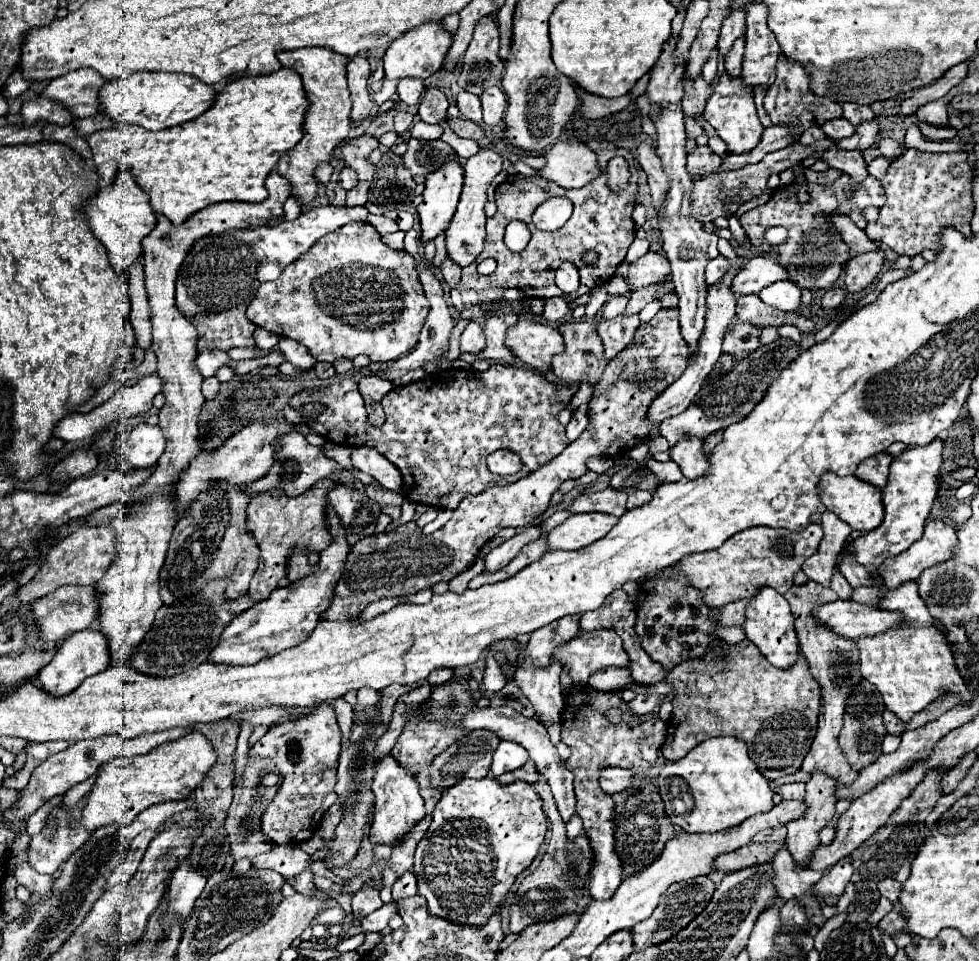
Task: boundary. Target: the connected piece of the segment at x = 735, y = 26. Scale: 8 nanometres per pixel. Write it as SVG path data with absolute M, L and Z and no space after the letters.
M734 9L734 13L730 13L724 19L722 31L720 31L720 39L718 39L718 51L722 55L728 53L728 49L732 47L732 43L742 37L746 33L746 11L744 9Z

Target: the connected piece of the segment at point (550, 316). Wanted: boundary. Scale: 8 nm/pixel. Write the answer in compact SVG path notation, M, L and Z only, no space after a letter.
M558 297L558 299L546 299L544 301L544 313L542 315L548 321L560 321L568 311L570 311L570 305Z

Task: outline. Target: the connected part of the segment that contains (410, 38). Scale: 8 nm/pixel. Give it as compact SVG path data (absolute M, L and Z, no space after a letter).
M426 21L412 31L404 33L384 53L384 73L388 79L404 79L404 77L418 77L428 79L436 71L440 71L442 61L452 45L452 35L444 29L442 21Z

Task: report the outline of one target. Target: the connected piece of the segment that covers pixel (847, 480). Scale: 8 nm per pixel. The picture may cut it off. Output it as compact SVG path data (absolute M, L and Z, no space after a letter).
M826 471L820 477L820 489L818 491L820 491L820 501L826 505L826 509L832 511L834 515L838 515L842 521L846 521L852 529L870 531L882 523L884 507L882 507L882 493L878 487L874 487L874 485L854 477L854 475L840 477L836 473Z

